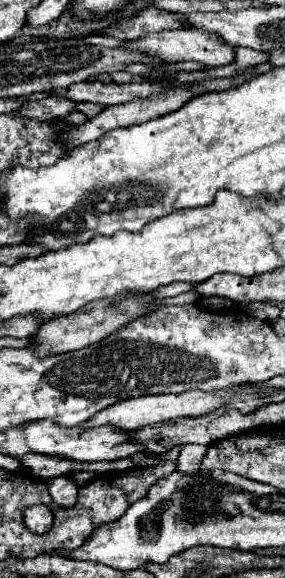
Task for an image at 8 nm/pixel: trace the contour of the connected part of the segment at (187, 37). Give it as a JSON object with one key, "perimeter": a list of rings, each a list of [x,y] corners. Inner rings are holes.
{"perimeter":[[[180,29],[180,31],[162,31],[162,33],[152,33],[136,41],[126,43],[128,49],[138,49],[148,55],[156,55],[166,63],[178,63],[178,61],[198,61],[204,67],[220,67],[220,65],[230,65],[234,61],[236,49],[228,47],[228,43],[220,43],[216,35],[208,35],[204,31],[196,29]]]}

